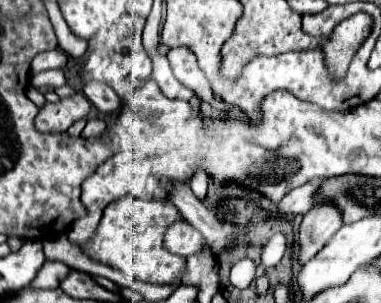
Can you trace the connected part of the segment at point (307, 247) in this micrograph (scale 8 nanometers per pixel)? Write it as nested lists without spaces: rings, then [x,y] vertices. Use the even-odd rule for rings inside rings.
[[[322,203],[310,209],[300,223],[298,263],[304,265],[308,259],[312,259],[340,227],[342,213],[338,207],[334,207],[334,203]]]

